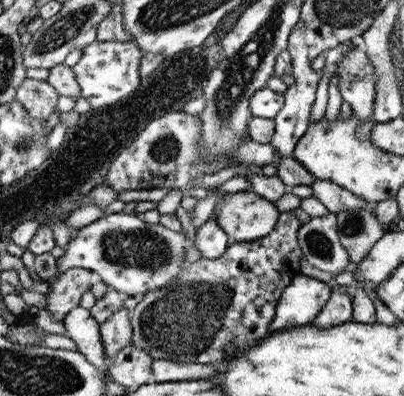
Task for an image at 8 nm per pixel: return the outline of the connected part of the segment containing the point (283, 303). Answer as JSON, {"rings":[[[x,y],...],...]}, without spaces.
{"rings":[[[296,274],[279,295],[267,333],[311,322],[330,297],[330,284]]]}

